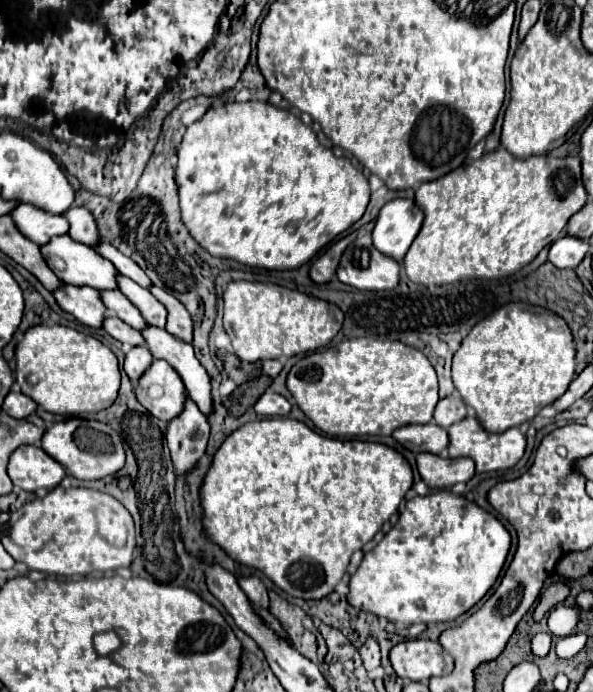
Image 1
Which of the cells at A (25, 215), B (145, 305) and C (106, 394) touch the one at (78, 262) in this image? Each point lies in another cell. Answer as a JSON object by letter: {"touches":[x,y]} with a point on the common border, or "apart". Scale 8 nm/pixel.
{"A":{"touches":[52,237]},"B":{"touches":[115,281]},"C":"apart"}

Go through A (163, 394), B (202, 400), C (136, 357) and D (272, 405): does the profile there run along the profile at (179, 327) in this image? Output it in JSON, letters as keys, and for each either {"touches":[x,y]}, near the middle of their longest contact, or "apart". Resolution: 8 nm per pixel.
{"A":"apart","B":{"touches":[176,336]},"C":"apart","D":"apart"}

